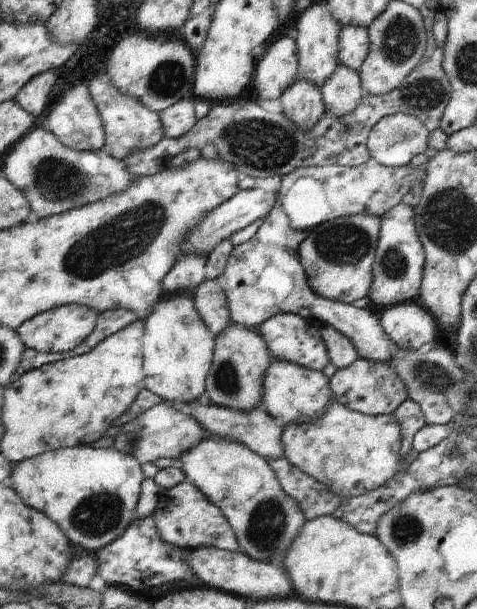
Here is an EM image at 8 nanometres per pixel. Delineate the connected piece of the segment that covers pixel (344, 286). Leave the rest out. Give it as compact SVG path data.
M352 215L335 218L311 229L299 245L299 257L311 289L321 297L350 304L369 295L381 217Z

